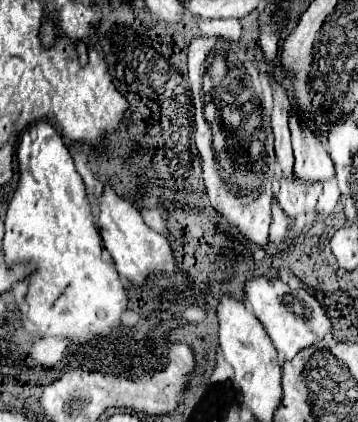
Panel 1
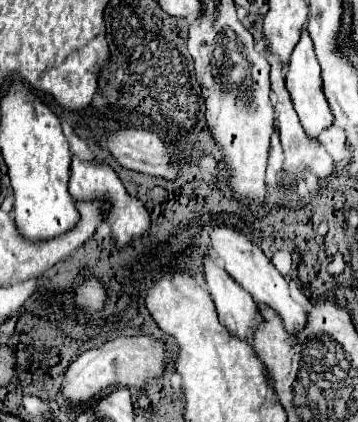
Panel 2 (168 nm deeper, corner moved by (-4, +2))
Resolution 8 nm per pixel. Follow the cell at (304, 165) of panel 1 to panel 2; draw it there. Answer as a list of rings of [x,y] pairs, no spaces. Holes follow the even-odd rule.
[[[302,28],[302,34],[300,34],[300,42],[296,44],[296,48],[292,50],[292,56],[290,56],[290,62],[288,62],[288,72],[286,72],[286,88],[292,96],[292,102],[294,102],[294,108],[300,116],[300,122],[304,126],[304,130],[312,136],[312,138],[318,138],[330,124],[332,124],[332,112],[328,108],[328,102],[324,98],[324,92],[322,92],[322,78],[320,78],[320,64],[316,60],[316,54],[314,54],[314,46],[312,46],[312,38],[308,34],[306,28]]]

